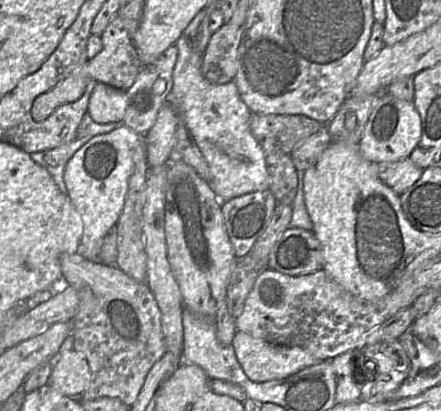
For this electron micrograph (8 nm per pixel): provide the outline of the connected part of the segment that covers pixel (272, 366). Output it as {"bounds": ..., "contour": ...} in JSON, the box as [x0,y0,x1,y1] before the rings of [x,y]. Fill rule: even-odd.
{"bounds":[232,331,321,383],"contour":[[[236,331],[234,334],[232,346],[243,372],[251,381],[256,383],[286,378],[321,361],[300,347],[286,347],[271,344],[241,331]]]}

